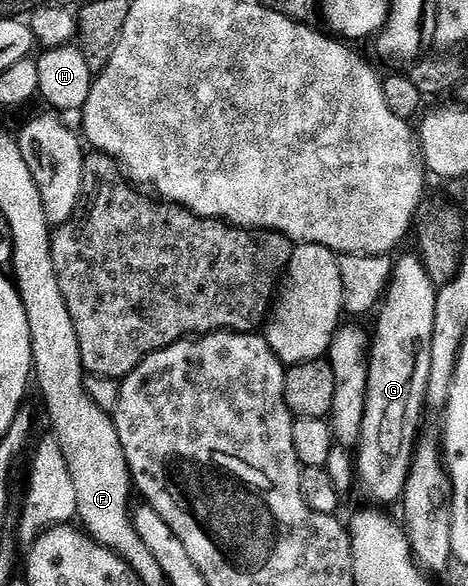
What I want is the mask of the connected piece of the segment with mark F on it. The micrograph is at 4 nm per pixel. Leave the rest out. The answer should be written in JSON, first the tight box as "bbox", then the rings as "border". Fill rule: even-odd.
{"bbox":[18,271,149,561],"border":[[[26,271],[22,278],[18,280],[18,287],[23,294],[32,325],[32,338],[34,340],[34,367],[38,372],[38,381],[40,377],[40,387],[44,390],[44,403],[48,406],[48,419],[52,422],[53,429],[56,430],[53,431],[55,438],[60,440],[60,448],[64,454],[64,460],[68,462],[68,472],[74,481],[74,489],[76,490],[76,515],[78,516],[78,519],[81,519],[81,521],[85,523],[85,525],[83,524],[85,528],[92,528],[90,535],[97,544],[107,547],[109,551],[119,555],[120,558],[125,561],[133,561],[132,559],[147,560],[149,558],[148,550],[145,549],[140,542],[140,538],[138,537],[138,533],[136,532],[136,528],[134,526],[134,515],[130,510],[130,507],[128,511],[128,498],[130,498],[131,495],[134,495],[134,482],[127,465],[128,458],[124,456],[122,441],[118,435],[118,429],[116,427],[108,427],[108,422],[112,420],[111,414],[106,419],[104,419],[104,416],[109,413],[108,411],[104,412],[102,415],[96,415],[96,409],[100,406],[100,403],[98,402],[94,407],[92,407],[92,404],[94,404],[97,400],[94,399],[92,402],[88,403],[88,401],[92,398],[89,388],[86,387],[80,391],[81,385],[86,383],[86,372],[84,370],[84,362],[82,361],[82,353],[80,352],[80,335],[76,331],[76,323],[72,320],[72,311],[68,307],[67,298],[62,297],[61,292],[60,295],[56,292],[56,285],[58,287],[58,275],[44,275],[44,273],[34,273],[34,271]]]}

